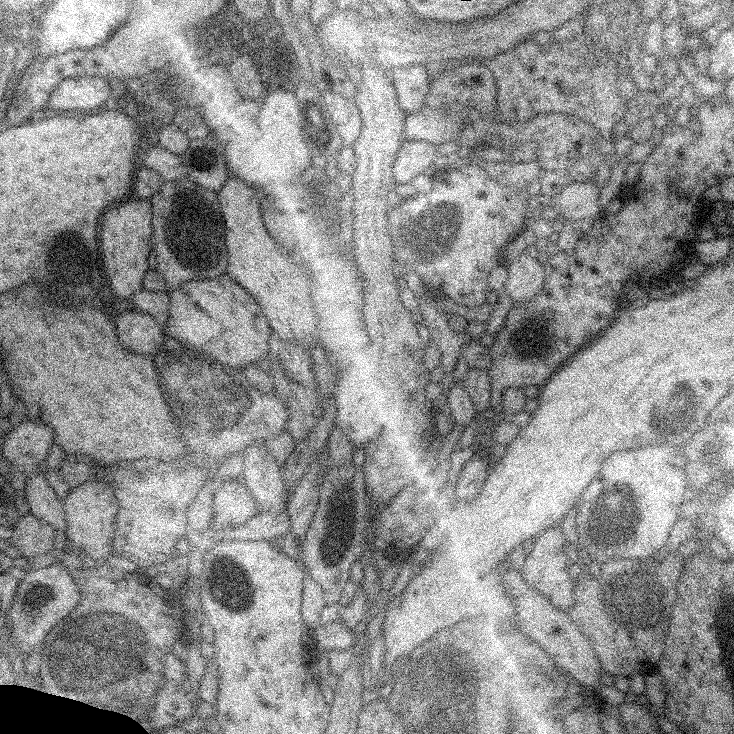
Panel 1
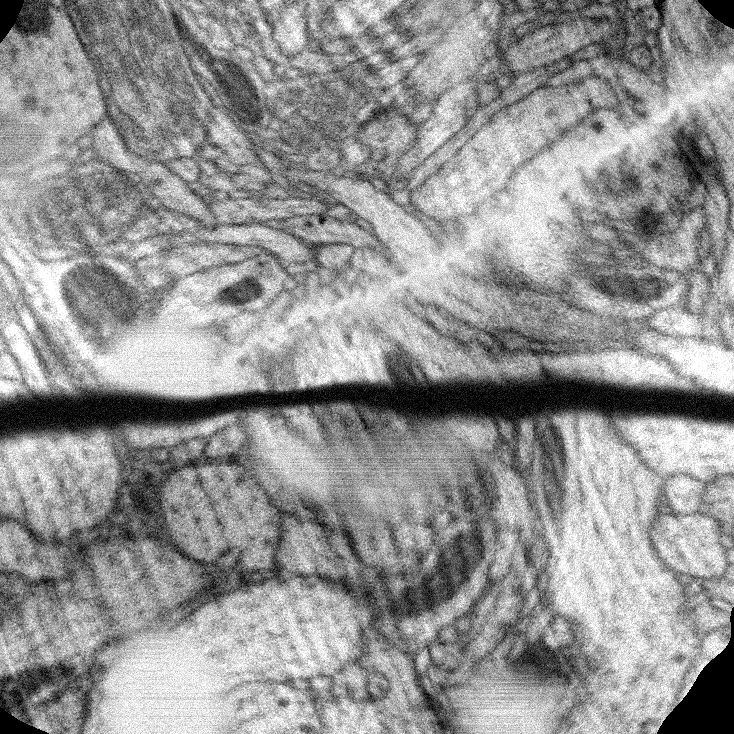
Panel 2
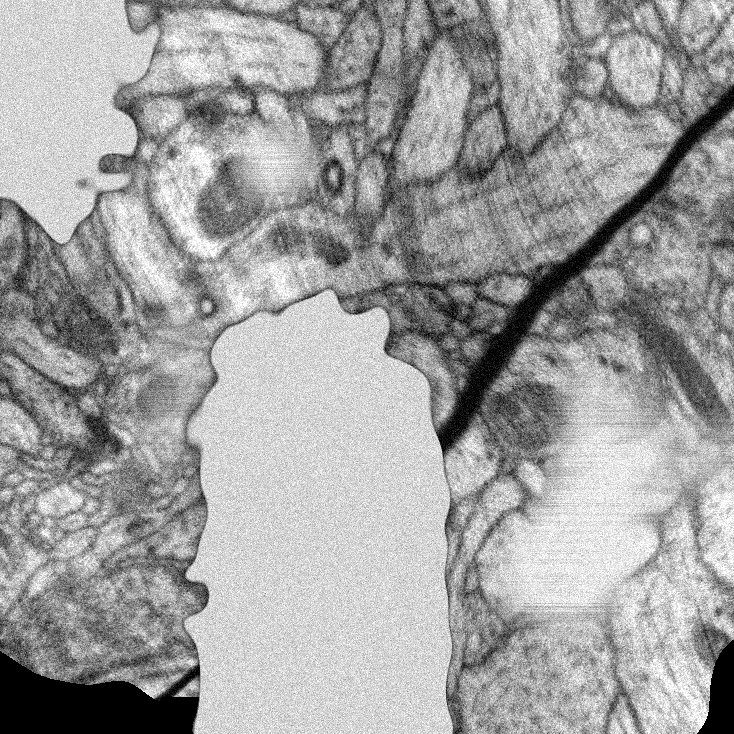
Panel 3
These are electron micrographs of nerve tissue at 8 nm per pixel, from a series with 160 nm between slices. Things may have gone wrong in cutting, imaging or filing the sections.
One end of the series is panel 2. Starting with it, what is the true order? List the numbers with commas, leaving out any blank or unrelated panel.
2, 3, 1

